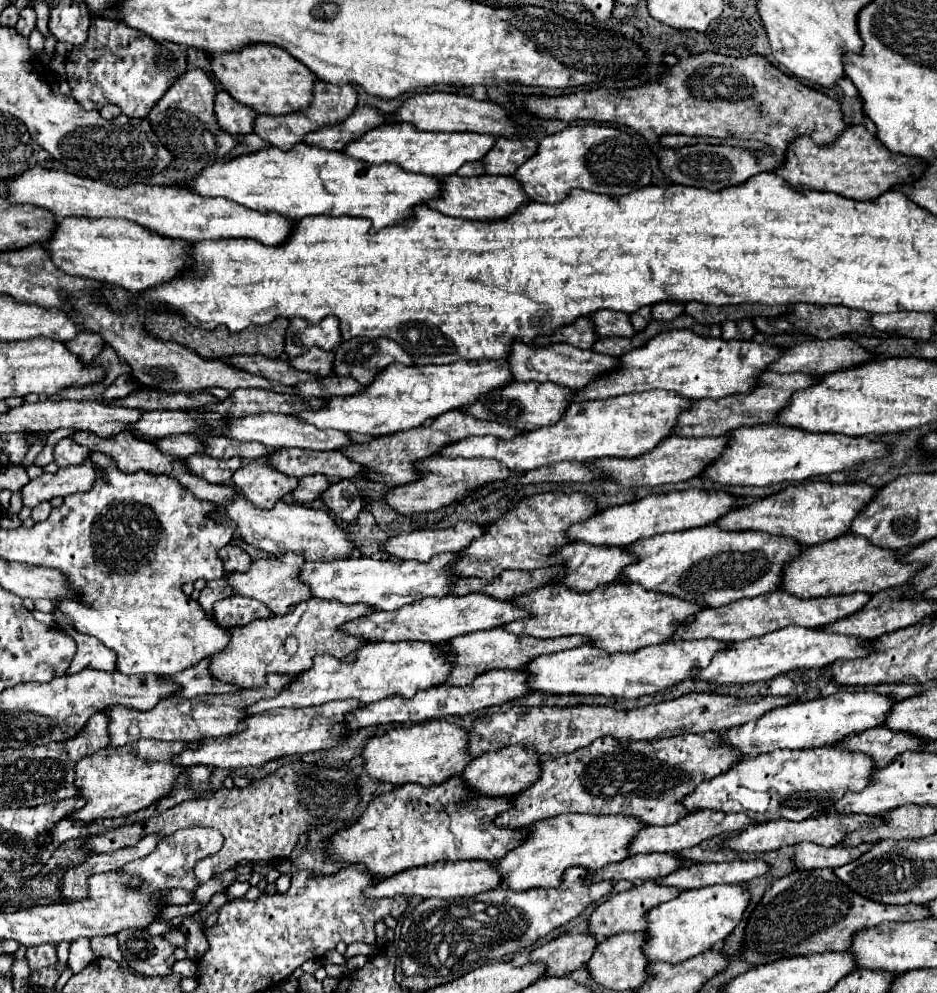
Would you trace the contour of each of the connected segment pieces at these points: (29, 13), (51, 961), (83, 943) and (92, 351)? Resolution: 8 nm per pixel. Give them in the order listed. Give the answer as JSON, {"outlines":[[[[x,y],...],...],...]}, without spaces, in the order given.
{"outlines":[[[[25,6],[25,8],[21,10],[19,22],[15,24],[15,30],[17,30],[19,34],[25,34],[25,36],[29,36],[33,28],[35,28],[35,12],[33,12],[31,8],[27,8],[27,6]]],[[[43,944],[43,946],[27,948],[27,960],[29,960],[31,970],[39,970],[43,966],[55,966],[55,962],[57,962],[55,946]]],[[[79,940],[73,942],[69,948],[69,968],[73,974],[77,974],[81,968],[89,966],[89,962],[95,960],[95,954],[89,946],[89,940]]],[[[81,330],[69,344],[67,348],[77,354],[83,362],[91,362],[101,350],[103,350],[105,342],[103,342],[103,336],[101,334],[95,334],[91,330]]]]}

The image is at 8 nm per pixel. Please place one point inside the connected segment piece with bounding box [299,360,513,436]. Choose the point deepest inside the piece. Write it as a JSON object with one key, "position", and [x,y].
{"position":[402,397]}

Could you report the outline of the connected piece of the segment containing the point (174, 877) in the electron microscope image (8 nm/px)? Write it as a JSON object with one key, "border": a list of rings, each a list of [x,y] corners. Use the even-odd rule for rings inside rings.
{"border":[[[189,828],[189,830],[179,830],[167,838],[163,838],[157,846],[155,852],[151,852],[147,858],[141,858],[141,860],[135,860],[135,862],[129,862],[127,866],[123,866],[123,870],[119,872],[125,872],[131,876],[131,886],[137,886],[139,880],[137,876],[143,878],[143,890],[147,892],[153,892],[153,890],[165,890],[165,888],[183,888],[183,890],[189,890],[189,892],[195,892],[199,882],[193,874],[193,866],[211,856],[211,854],[217,854],[223,846],[223,834],[219,834],[219,830],[211,830],[211,828]]]}

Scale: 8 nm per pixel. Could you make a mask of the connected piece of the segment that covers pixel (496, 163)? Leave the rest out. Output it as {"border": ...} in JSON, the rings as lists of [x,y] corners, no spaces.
{"border":[[[499,138],[493,150],[483,158],[485,172],[487,174],[501,174],[501,176],[513,176],[515,170],[535,154],[539,142],[537,138]]]}

